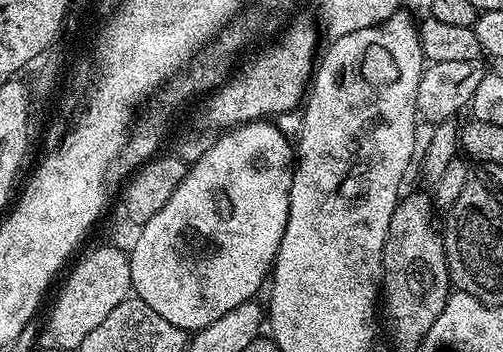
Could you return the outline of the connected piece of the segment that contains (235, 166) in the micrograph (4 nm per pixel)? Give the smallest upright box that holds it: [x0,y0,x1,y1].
[128,119,296,331]

